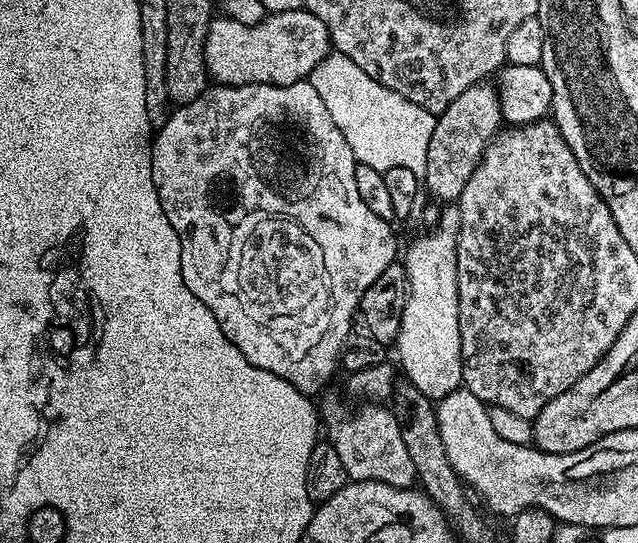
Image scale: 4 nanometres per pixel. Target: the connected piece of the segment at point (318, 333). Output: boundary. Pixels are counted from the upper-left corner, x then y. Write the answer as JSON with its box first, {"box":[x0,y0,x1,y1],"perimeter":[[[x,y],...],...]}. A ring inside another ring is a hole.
{"box":[151,80,397,396],"perimeter":[[[309,80],[294,82],[288,86],[274,86],[273,84],[208,85],[207,90],[201,92],[201,96],[197,96],[197,100],[193,100],[184,106],[175,106],[172,109],[165,126],[161,127],[154,135],[151,143],[151,163],[153,164],[153,184],[157,188],[161,208],[165,212],[173,232],[177,232],[181,244],[181,276],[185,280],[185,288],[189,288],[189,292],[193,292],[193,296],[197,296],[197,300],[201,300],[201,304],[205,304],[205,308],[209,308],[209,312],[213,312],[213,316],[217,320],[221,332],[227,337],[228,343],[239,350],[245,358],[250,359],[254,366],[265,368],[277,376],[281,376],[283,382],[293,384],[293,388],[297,388],[305,395],[315,396],[315,393],[334,376],[335,369],[337,371],[340,369],[340,355],[347,345],[347,335],[353,330],[351,321],[356,321],[359,301],[361,296],[365,296],[365,288],[369,288],[369,284],[373,284],[373,280],[377,280],[377,276],[381,276],[381,272],[385,272],[385,268],[389,268],[389,264],[396,261],[397,258],[395,234],[391,231],[392,223],[386,218],[376,216],[371,209],[365,208],[365,200],[361,200],[360,194],[357,193],[357,176],[355,175],[357,163],[355,157],[349,148],[349,144],[345,144],[345,136],[341,136],[341,128],[337,128],[337,124],[333,124],[333,116],[329,116],[325,103],[321,101],[321,96],[317,96],[317,88],[313,88],[313,84]]]}

